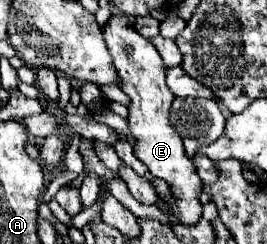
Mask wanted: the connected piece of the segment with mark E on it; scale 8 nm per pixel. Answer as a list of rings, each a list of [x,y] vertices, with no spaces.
[[[110,16],[106,28],[104,28],[104,40],[106,48],[114,60],[116,74],[120,78],[120,90],[130,98],[128,106],[128,128],[132,132],[134,144],[134,156],[148,168],[148,172],[154,178],[160,178],[170,188],[170,202],[166,204],[166,212],[182,226],[194,226],[202,218],[202,180],[196,172],[194,162],[188,158],[182,138],[178,132],[174,132],[170,124],[170,106],[174,100],[174,94],[166,86],[166,66],[162,64],[162,58],[158,56],[156,48],[150,44],[148,38],[142,38],[134,28],[130,28],[130,22],[126,16]]]

